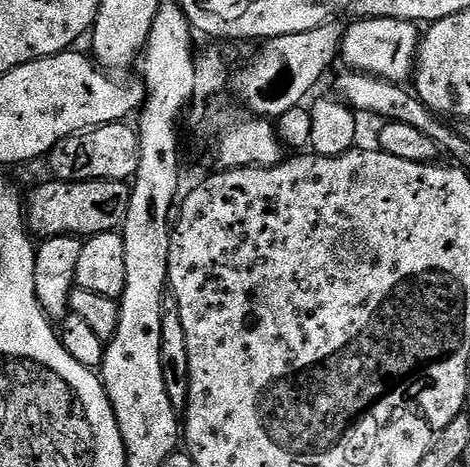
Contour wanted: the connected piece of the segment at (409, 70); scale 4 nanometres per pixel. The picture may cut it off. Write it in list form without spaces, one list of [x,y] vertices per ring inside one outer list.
[[[363,17],[355,22],[359,23],[348,26],[343,33],[342,62],[347,62],[346,66],[350,70],[376,75],[378,79],[388,79],[390,83],[406,84],[415,70],[421,38],[420,28],[408,19]]]

